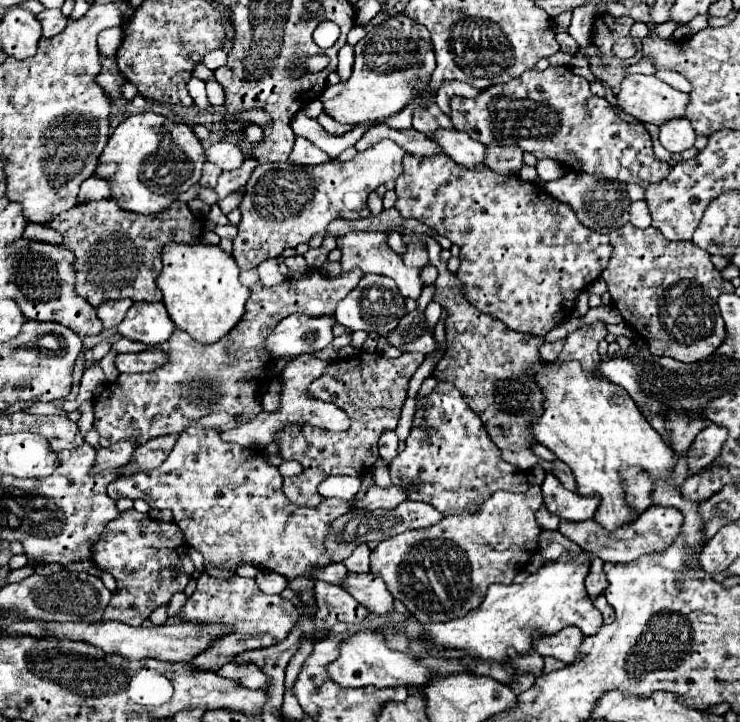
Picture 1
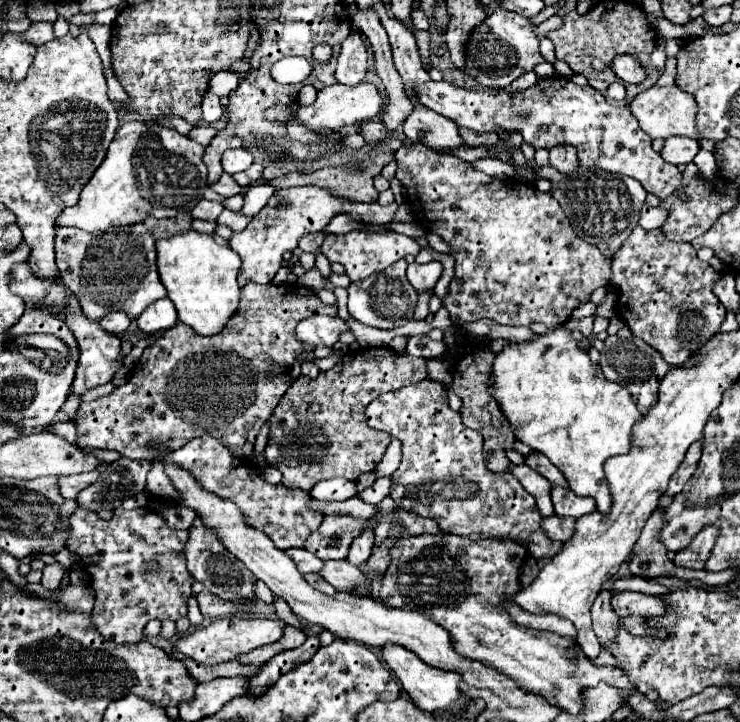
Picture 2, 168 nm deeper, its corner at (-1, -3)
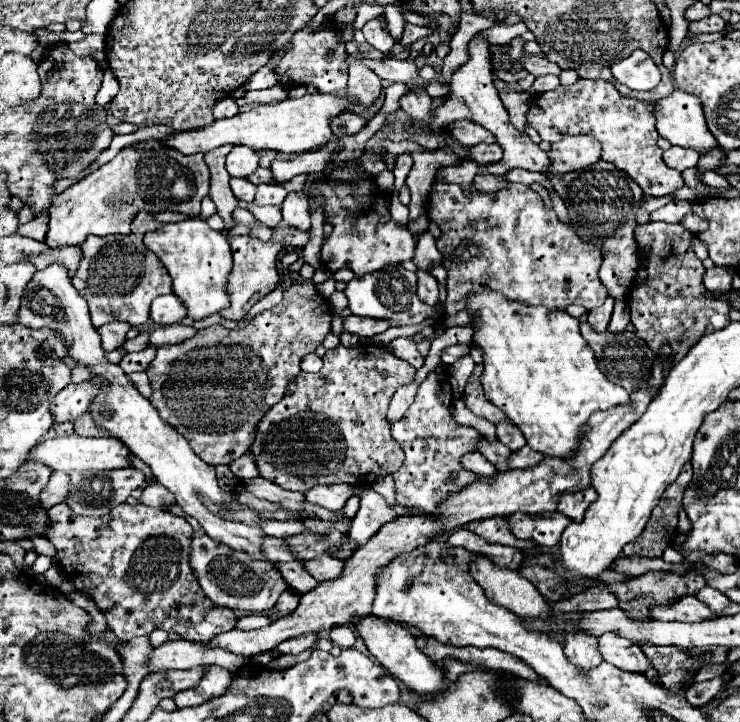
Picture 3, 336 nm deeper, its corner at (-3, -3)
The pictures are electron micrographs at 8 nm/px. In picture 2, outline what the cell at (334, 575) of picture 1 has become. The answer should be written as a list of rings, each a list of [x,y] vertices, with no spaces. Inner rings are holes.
[[[291,548],[287,554],[293,558],[293,562],[297,564],[297,568],[299,568],[299,572],[301,572],[301,574],[321,572],[321,568],[323,568],[323,564],[325,564],[323,560],[319,560],[317,556],[313,556],[313,554],[311,554],[311,552],[307,552],[307,550]]]

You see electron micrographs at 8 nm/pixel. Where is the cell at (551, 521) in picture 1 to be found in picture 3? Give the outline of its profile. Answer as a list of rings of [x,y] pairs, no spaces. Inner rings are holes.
[[[479,434],[479,442],[477,442],[475,450],[481,452],[487,460],[491,460],[491,464],[495,464],[495,468],[497,468],[499,472],[509,470],[509,468],[507,468],[507,456],[511,454],[511,450],[509,450],[505,444],[501,444],[499,440],[487,442],[487,438],[485,438],[483,434]]]

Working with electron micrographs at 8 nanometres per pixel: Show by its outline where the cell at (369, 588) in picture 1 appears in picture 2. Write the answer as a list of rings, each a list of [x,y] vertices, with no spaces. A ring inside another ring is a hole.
[[[347,560],[325,562],[325,566],[323,566],[323,570],[319,574],[337,592],[365,592],[365,590],[369,590],[367,576],[359,568],[353,568]]]

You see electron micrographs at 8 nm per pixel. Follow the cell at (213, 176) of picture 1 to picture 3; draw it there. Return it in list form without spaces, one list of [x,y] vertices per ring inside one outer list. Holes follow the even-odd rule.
[[[231,178],[231,190],[235,192],[235,196],[237,196],[239,200],[253,202],[255,192],[257,192],[257,186],[251,184],[247,178]]]

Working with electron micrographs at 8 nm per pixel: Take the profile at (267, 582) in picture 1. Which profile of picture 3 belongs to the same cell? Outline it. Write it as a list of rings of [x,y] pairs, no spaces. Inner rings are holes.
[[[249,615],[237,620],[237,628],[242,630],[259,629],[271,623],[271,620],[263,615]]]

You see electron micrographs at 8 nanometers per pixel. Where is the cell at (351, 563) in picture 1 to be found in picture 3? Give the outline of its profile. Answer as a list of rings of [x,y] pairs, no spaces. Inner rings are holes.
[[[369,486],[359,492],[359,498],[361,498],[361,506],[359,506],[359,512],[355,514],[355,518],[351,520],[349,536],[351,536],[351,540],[355,540],[361,546],[375,534],[375,530],[379,530],[383,524],[395,520],[397,512],[393,510],[393,506],[389,506],[385,502],[385,498],[381,494],[377,494]]]

